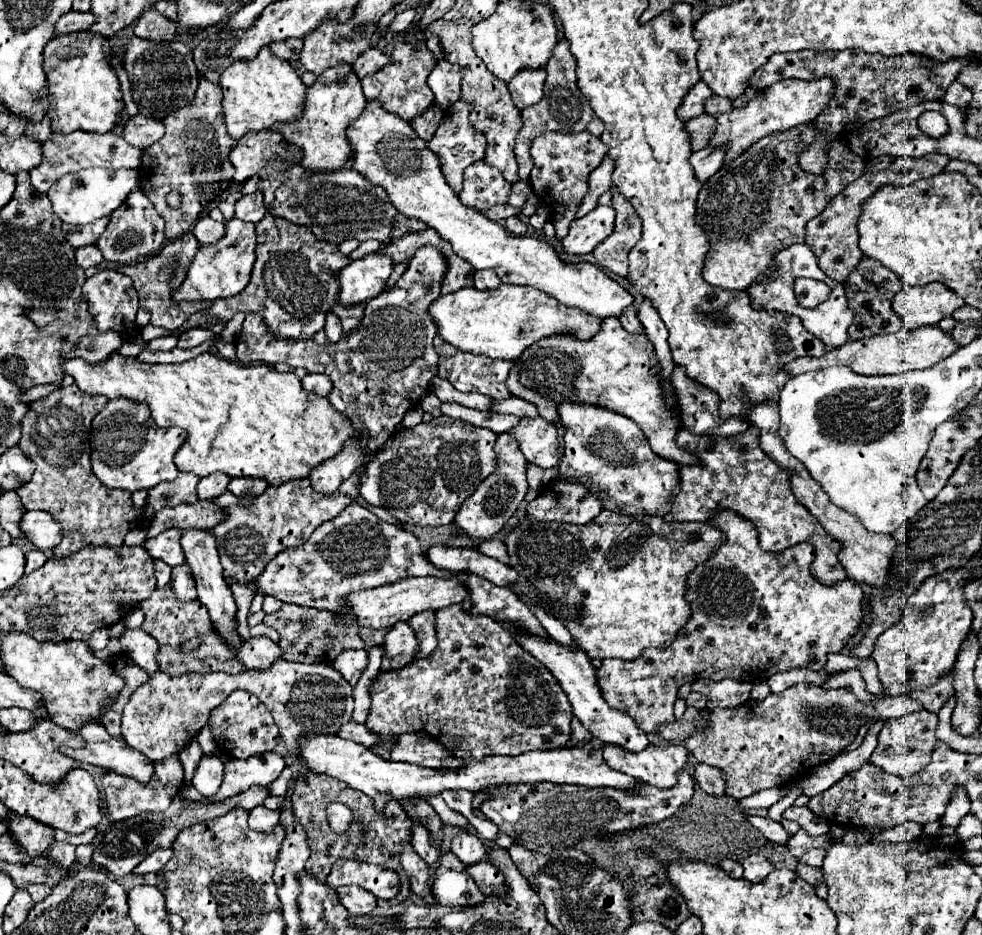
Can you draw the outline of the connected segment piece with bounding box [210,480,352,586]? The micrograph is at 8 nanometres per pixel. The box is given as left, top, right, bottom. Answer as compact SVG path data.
M294 480L282 486L268 486L266 492L248 506L224 508L226 518L210 532L216 536L226 580L238 580L250 586L254 576L258 576L278 552L302 546L320 524L336 518L348 504L352 504L352 498L342 492L322 494L316 492L308 480Z

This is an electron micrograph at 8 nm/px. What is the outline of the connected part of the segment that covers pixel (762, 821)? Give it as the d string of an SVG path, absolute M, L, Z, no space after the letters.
M750 816L750 822L774 844L786 844L790 834L780 826L780 822L774 822L772 818L760 818L760 816Z

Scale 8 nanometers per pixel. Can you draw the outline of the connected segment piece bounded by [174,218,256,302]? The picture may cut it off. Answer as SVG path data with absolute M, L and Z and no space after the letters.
M238 218L228 220L226 236L222 240L218 240L212 246L200 246L198 256L194 258L184 284L174 292L174 300L176 302L180 300L218 300L218 298L240 294L250 282L252 266L256 260L254 248L256 248L254 224L242 222Z

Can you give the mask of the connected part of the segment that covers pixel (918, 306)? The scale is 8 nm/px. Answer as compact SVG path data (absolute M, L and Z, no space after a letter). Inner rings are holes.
M932 282L926 286L904 286L894 298L894 312L902 318L904 327L910 330L918 326L936 326L944 316L950 316L954 310L962 306L964 306L964 300L940 282Z

